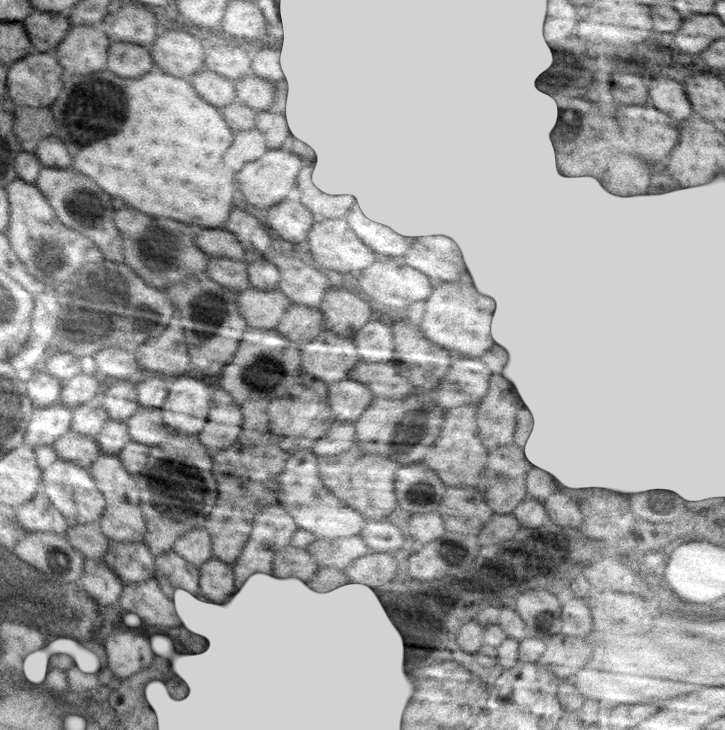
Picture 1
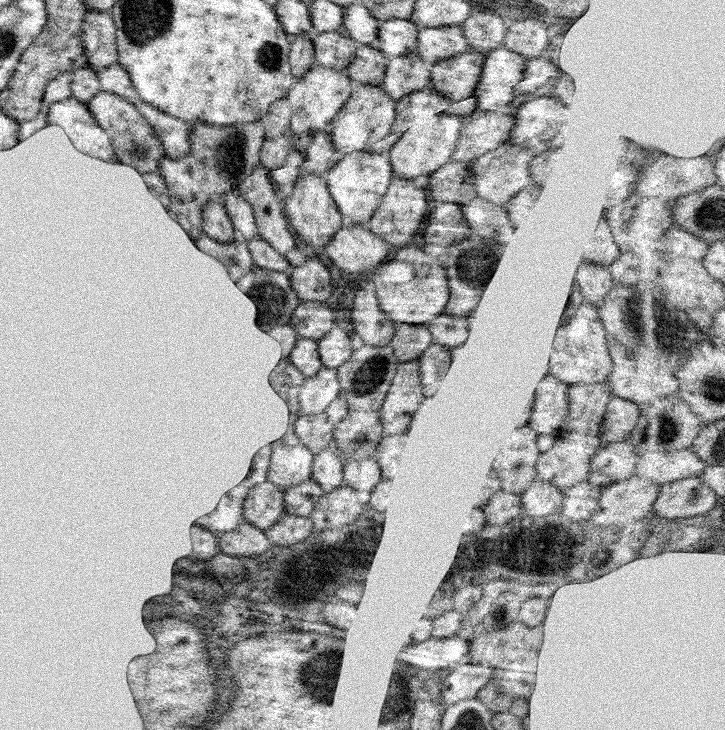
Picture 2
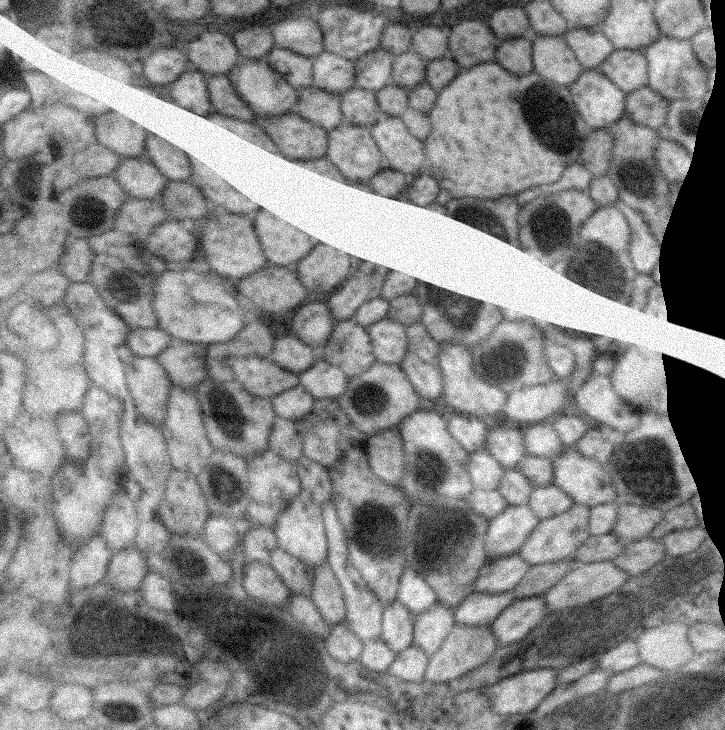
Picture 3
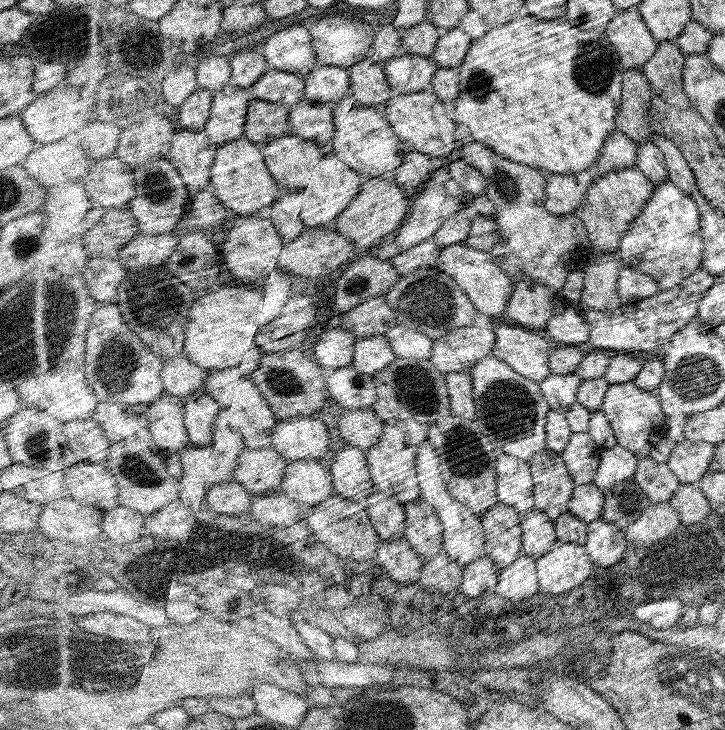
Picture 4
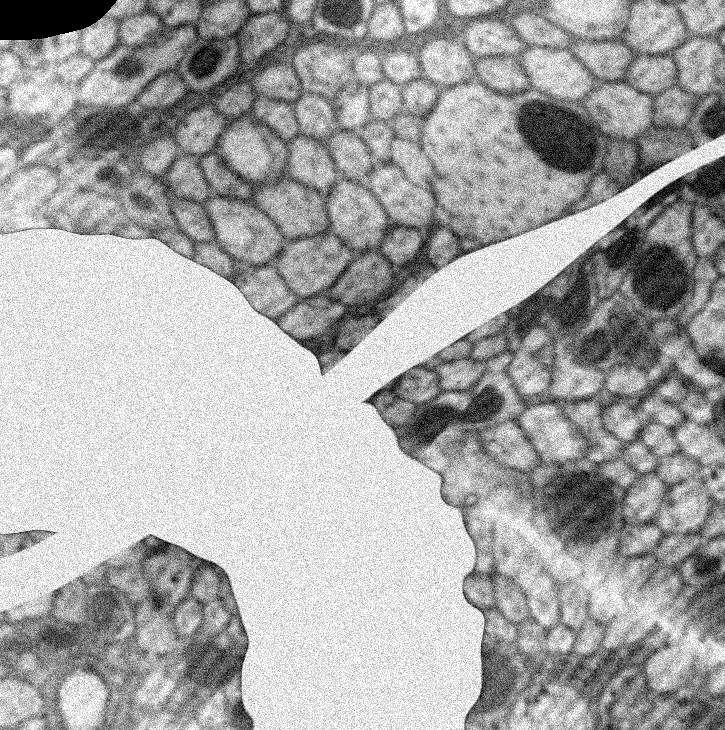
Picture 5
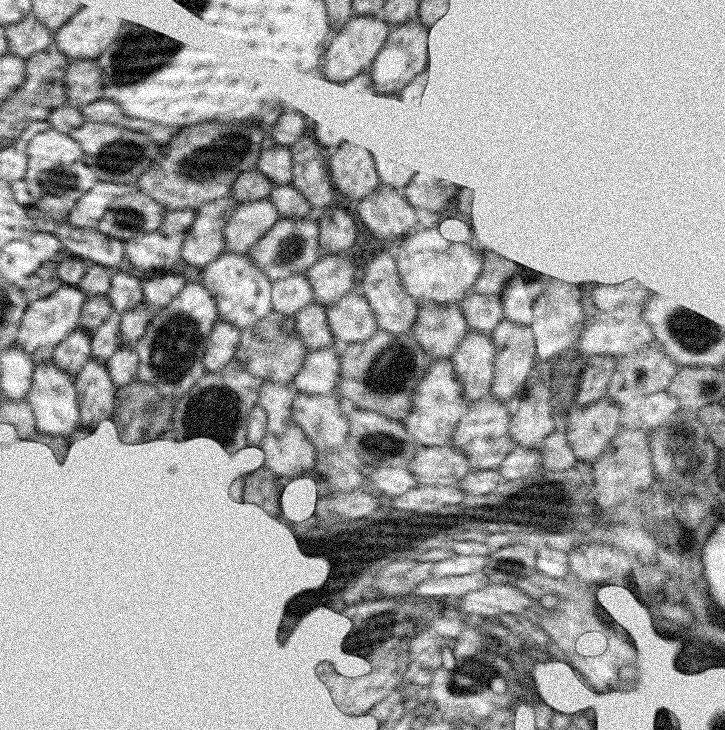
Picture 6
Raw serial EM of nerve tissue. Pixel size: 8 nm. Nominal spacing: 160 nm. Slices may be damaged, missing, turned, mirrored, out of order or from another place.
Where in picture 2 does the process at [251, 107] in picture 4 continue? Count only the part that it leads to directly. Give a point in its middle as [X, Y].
[453, 78]

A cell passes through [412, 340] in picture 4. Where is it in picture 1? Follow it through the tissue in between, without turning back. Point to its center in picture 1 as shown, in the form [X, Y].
[330, 358]

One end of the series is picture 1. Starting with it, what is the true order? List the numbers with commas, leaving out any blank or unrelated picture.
1, 5, 3, 6, 2, 4

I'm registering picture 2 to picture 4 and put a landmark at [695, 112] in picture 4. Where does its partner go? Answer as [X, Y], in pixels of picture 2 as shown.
[36, 36]

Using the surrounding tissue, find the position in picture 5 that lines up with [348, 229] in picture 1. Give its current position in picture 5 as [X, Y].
[347, 267]

